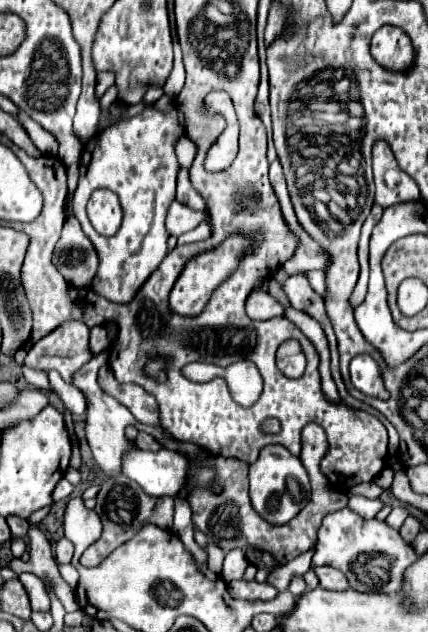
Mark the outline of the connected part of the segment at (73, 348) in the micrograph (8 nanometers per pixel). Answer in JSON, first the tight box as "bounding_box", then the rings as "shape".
{"bounding_box":[23,322,91,384],"shape":[[[71,322],[51,332],[51,336],[35,342],[23,364],[33,370],[57,370],[61,378],[71,384],[73,374],[91,358],[89,328],[79,322]]]}

